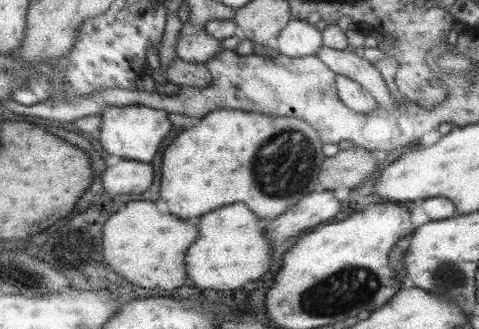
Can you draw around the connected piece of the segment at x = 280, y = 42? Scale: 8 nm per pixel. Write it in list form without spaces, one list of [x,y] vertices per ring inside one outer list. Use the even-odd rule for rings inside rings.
[[[290,19],[272,41],[278,55],[300,58],[315,55],[321,48],[321,33],[314,24]]]

